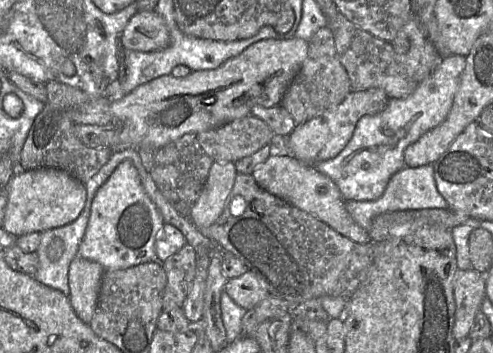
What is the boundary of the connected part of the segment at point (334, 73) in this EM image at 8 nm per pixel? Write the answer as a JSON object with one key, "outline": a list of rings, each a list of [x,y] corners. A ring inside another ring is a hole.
{"outline":[[[327,26],[322,27],[308,42],[307,57],[281,102],[296,125],[301,125],[338,106],[352,91],[349,76],[339,61],[331,29]]]}

